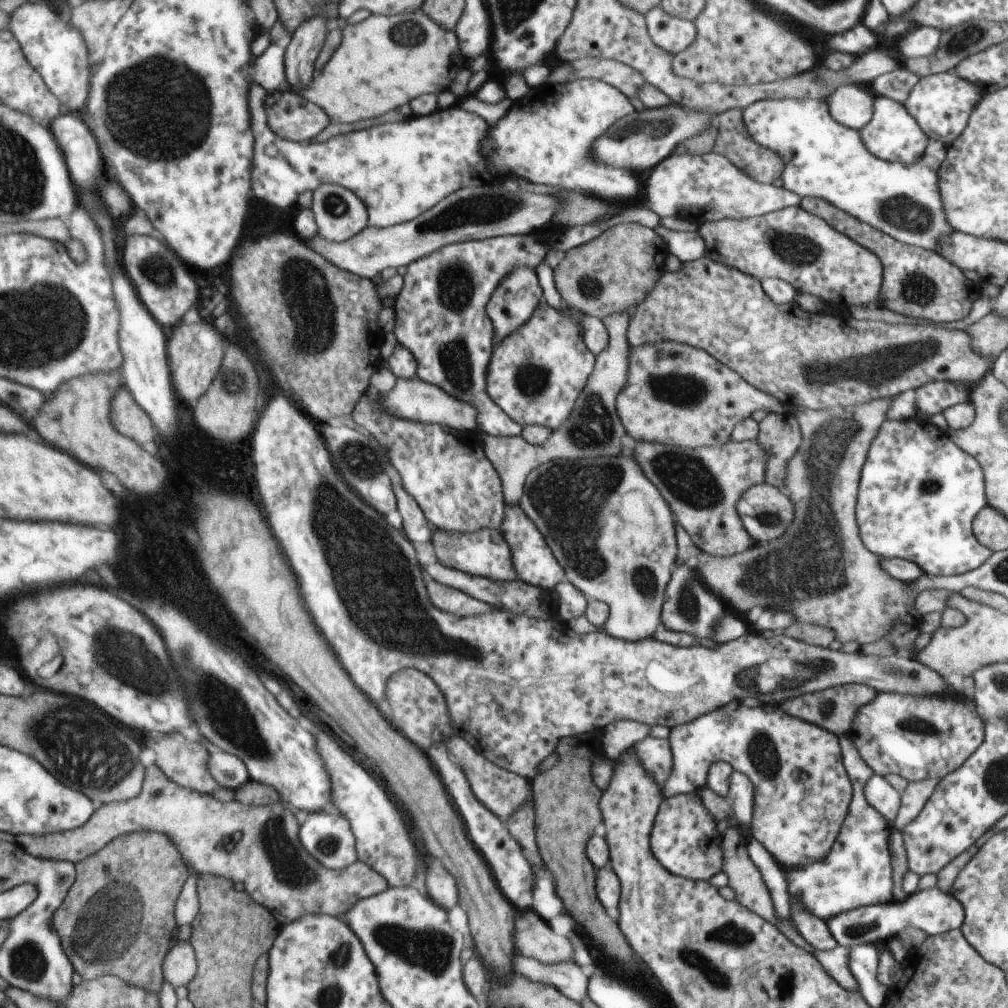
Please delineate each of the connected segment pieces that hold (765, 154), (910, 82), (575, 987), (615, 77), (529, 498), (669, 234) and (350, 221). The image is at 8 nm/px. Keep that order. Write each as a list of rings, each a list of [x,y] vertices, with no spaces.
[[[734,108],[721,111],[717,114],[716,120],[718,123],[718,133],[712,148],[713,152],[727,157],[727,160],[730,160],[731,164],[742,169],[747,176],[751,176],[759,183],[771,183],[775,178],[782,176],[784,170],[782,157],[773,149],[760,145],[753,140],[742,120],[742,109]]]
[[[899,67],[894,71],[879,75],[874,78],[865,89],[872,97],[887,97],[902,103],[909,92],[913,90],[914,84],[919,83],[921,78],[905,68]]]
[[[515,954],[511,960],[511,968],[515,974],[521,974],[531,982],[543,982],[555,987],[563,992],[563,996],[571,996],[573,1000],[581,1000],[587,994],[587,974],[573,962],[541,964],[533,958]]]
[[[595,57],[575,59],[569,64],[557,66],[549,74],[547,82],[563,84],[563,82],[571,82],[577,78],[600,80],[622,92],[623,96],[627,96],[628,99],[634,97],[639,87],[645,82],[644,76],[630,65],[623,64],[622,61]]]
[[[599,457],[592,459],[551,459],[531,469],[524,478],[522,491],[517,504],[535,524],[546,539],[555,560],[565,570],[565,581],[572,584],[587,600],[604,602],[608,606],[608,617],[604,622],[604,632],[612,637],[626,641],[646,639],[653,636],[661,624],[661,610],[665,600],[666,584],[677,559],[677,533],[674,531],[674,517],[666,500],[659,494],[656,486],[643,476],[642,469],[635,462],[619,458],[619,492],[617,492],[617,458]]]
[[[663,226],[654,229],[669,248],[668,254],[680,262],[692,261],[705,254],[703,239],[697,231],[672,231]]]
[[[321,184],[311,208],[317,216],[319,234],[333,242],[353,238],[369,226],[369,213],[362,199],[339,184]]]

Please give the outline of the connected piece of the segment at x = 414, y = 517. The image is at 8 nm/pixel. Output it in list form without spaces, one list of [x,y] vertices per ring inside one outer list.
[[[397,479],[393,484],[393,493],[401,515],[403,532],[410,542],[430,542],[432,524],[426,520],[419,505],[404,491]]]

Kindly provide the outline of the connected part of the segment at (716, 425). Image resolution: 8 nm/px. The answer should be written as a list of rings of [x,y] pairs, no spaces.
[[[675,341],[645,343],[629,350],[626,386],[615,408],[626,434],[635,441],[695,448],[726,443],[734,427],[755,410],[786,413],[789,405],[747,384],[738,373],[704,350]]]

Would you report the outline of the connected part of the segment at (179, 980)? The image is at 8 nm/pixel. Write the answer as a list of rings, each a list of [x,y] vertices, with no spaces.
[[[178,939],[164,964],[164,976],[173,988],[188,986],[197,974],[197,955],[191,942]]]

